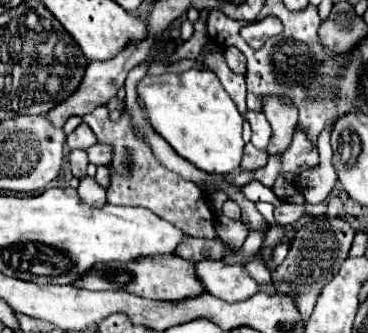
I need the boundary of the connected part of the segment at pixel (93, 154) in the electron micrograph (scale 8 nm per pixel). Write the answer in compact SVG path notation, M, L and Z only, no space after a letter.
M96 143L94 147L90 147L88 151L88 159L92 165L102 165L102 167L112 167L112 147L108 143Z

